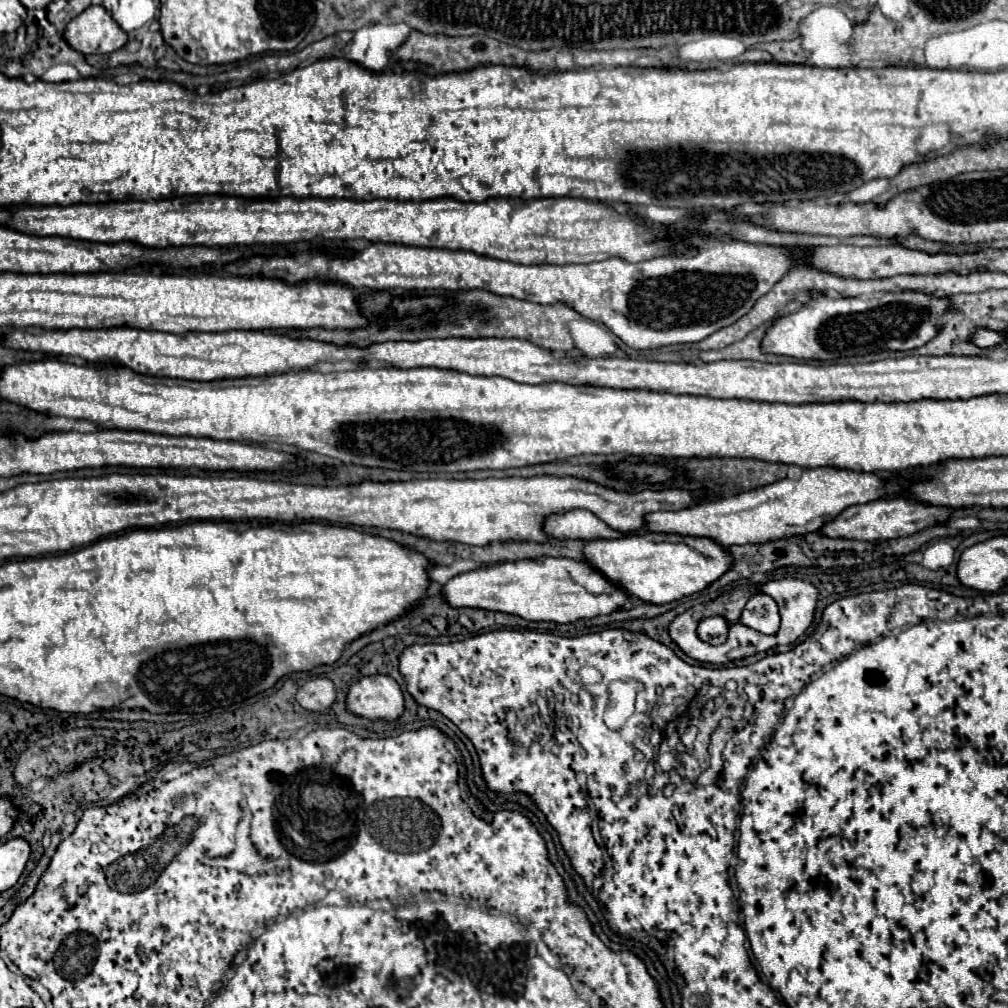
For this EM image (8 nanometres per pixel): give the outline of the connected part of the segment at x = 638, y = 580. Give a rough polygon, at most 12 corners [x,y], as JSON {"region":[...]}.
{"region":[[591,540],[583,560],[627,596],[669,604],[731,566],[713,540]]}

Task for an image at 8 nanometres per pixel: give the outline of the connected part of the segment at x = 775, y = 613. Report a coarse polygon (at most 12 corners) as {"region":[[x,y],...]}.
{"region":[[755,594],[759,632],[775,636],[779,606],[767,594]]}

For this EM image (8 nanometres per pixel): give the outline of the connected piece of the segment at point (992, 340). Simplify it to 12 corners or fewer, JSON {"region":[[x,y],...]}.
{"region":[[979,328],[973,342],[979,348],[999,344],[1005,334]]}

